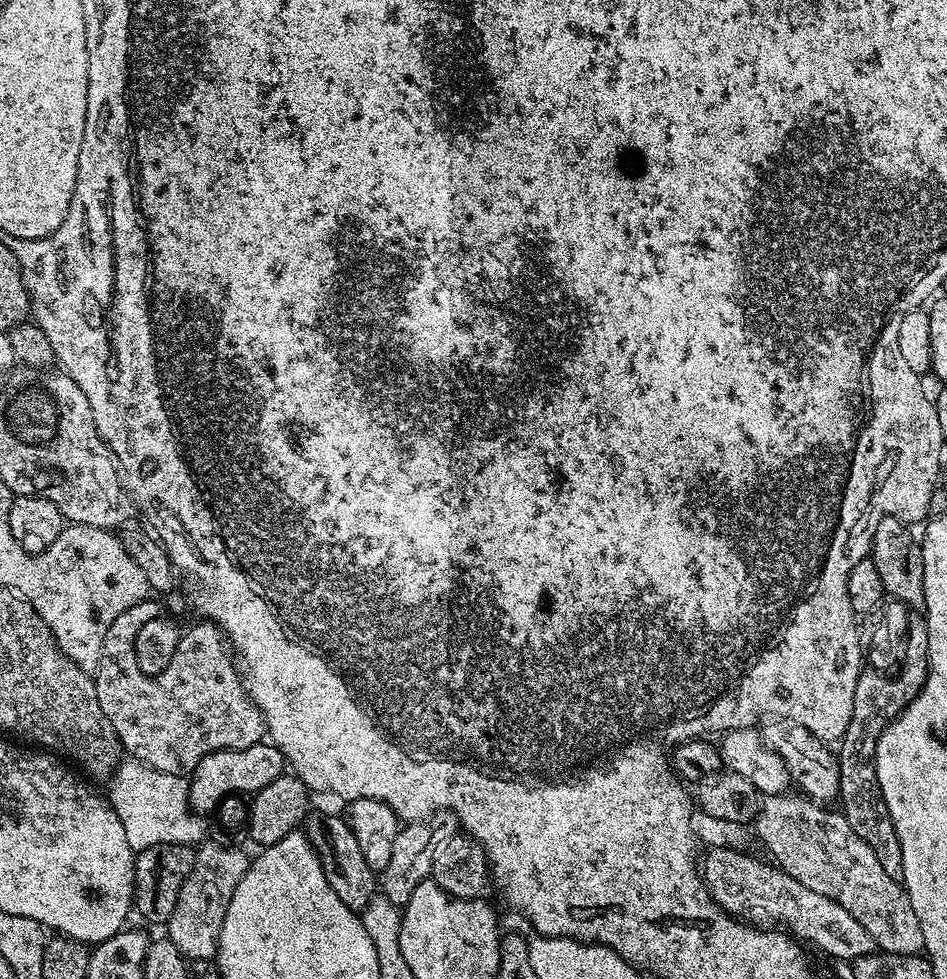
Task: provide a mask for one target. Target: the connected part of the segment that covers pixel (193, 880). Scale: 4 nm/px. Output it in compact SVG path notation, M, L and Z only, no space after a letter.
M201 843L196 848L194 870L190 870L190 878L186 878L178 894L178 906L174 906L174 914L170 914L166 925L167 939L172 940L188 962L212 960L215 957L220 947L220 931L226 918L226 906L230 906L230 898L234 898L234 890L238 882L242 882L250 863L250 856L240 848L208 843Z

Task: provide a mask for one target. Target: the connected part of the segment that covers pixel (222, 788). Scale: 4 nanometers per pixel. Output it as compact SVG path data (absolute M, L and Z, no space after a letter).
M261 742L246 746L242 750L222 750L206 754L188 780L188 801L192 811L197 814L215 813L222 798L233 794L254 794L262 786L270 786L274 778L285 775L286 761L279 748L271 742Z

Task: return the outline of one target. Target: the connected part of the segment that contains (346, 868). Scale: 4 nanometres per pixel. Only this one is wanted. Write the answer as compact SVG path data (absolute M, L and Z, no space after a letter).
M313 811L305 819L302 831L322 862L326 882L330 882L330 890L334 890L334 894L338 894L338 898L342 898L342 903L350 906L352 912L363 913L373 896L377 895L377 873L372 872L370 865L366 863L366 858L362 858L358 838L354 838L347 819L343 815L331 816L328 812L315 812Z

